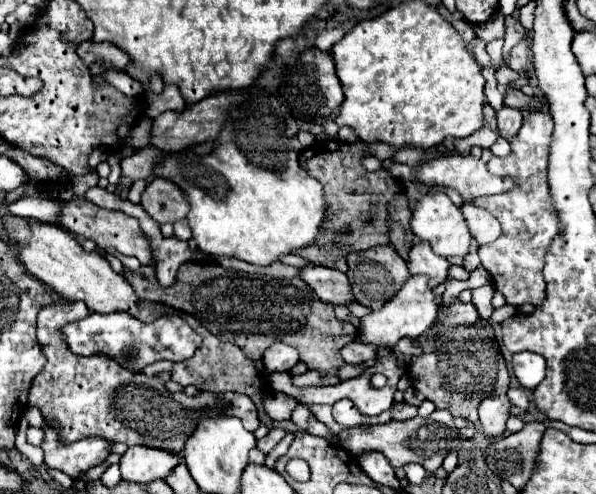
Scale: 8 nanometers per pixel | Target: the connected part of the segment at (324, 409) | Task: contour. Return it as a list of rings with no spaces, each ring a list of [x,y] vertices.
[[[325,404],[325,406],[309,406],[309,410],[311,410],[325,426],[329,426],[335,434],[337,434],[339,430],[345,430],[343,426],[339,426],[339,424],[333,420],[333,416],[331,416],[331,406],[327,406],[327,404]]]

